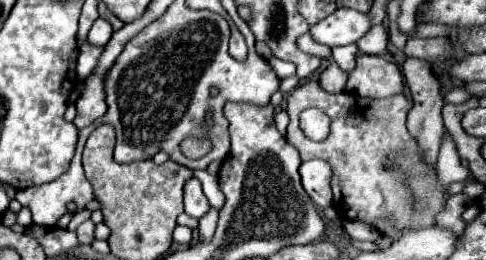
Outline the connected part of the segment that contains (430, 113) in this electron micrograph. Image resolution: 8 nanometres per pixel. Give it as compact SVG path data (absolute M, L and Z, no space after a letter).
M407 59L405 65L403 65L403 75L405 75L407 87L411 89L411 99L413 99L413 107L407 115L407 129L417 139L423 161L433 167L437 163L441 139L443 139L443 133L445 133L443 119L441 119L443 99L441 99L441 93L439 93L439 81L433 77L433 73L429 69L429 63L421 63L421 59Z

